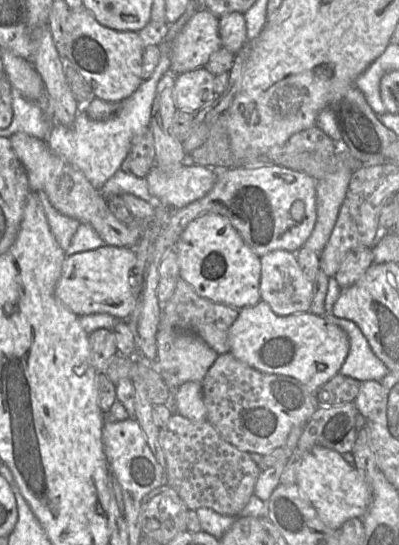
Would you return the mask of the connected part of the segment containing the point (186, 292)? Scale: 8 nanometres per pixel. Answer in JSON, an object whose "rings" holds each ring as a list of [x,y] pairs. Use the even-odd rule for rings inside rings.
{"rings":[[[181,276],[170,299],[161,305],[164,318],[167,318],[173,326],[196,333],[218,354],[229,352],[228,331],[239,315],[238,309],[199,296]]]}

